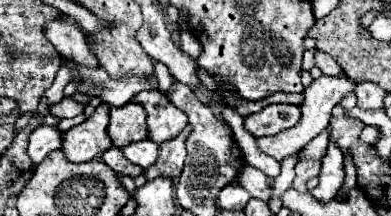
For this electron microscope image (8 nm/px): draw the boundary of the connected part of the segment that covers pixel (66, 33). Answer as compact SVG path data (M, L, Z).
M52 19L46 23L46 39L56 47L56 51L72 61L78 61L88 67L98 67L96 57L86 45L86 35L74 23L64 19Z

